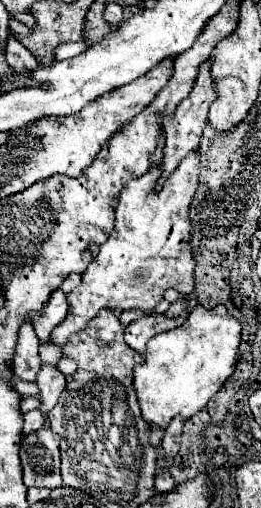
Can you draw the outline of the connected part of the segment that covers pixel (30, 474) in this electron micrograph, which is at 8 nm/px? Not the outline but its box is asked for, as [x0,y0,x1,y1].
[21,423,61,487]

